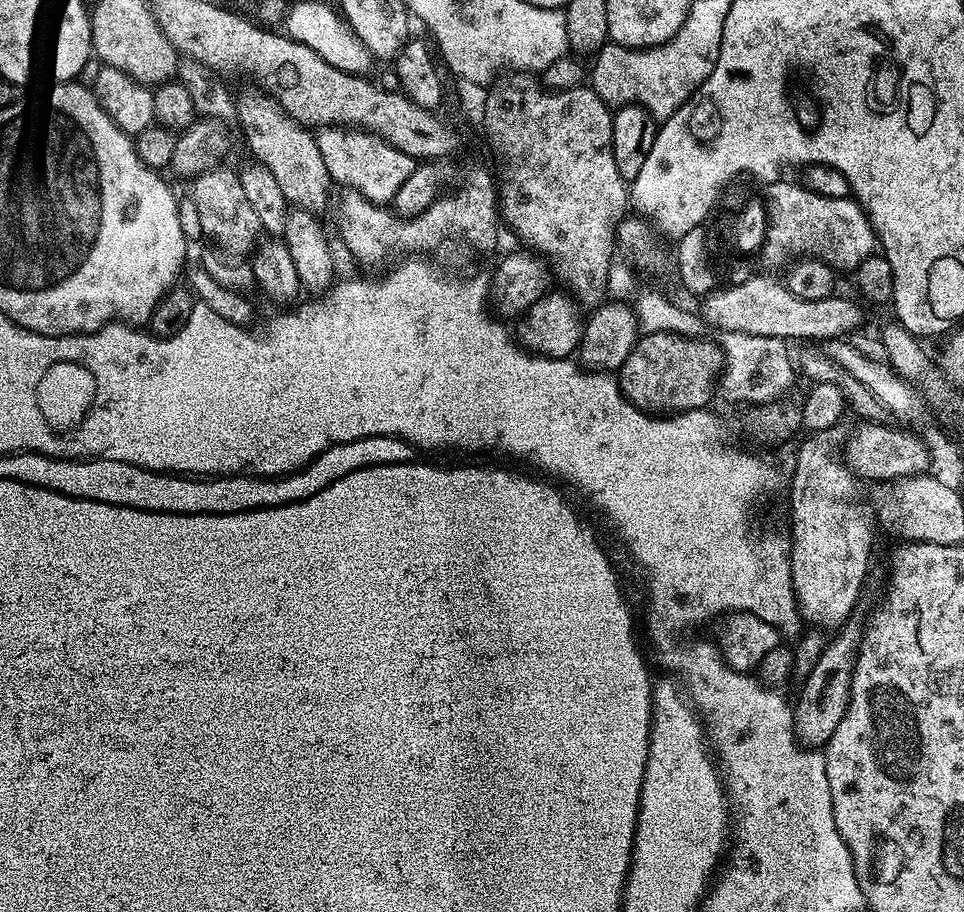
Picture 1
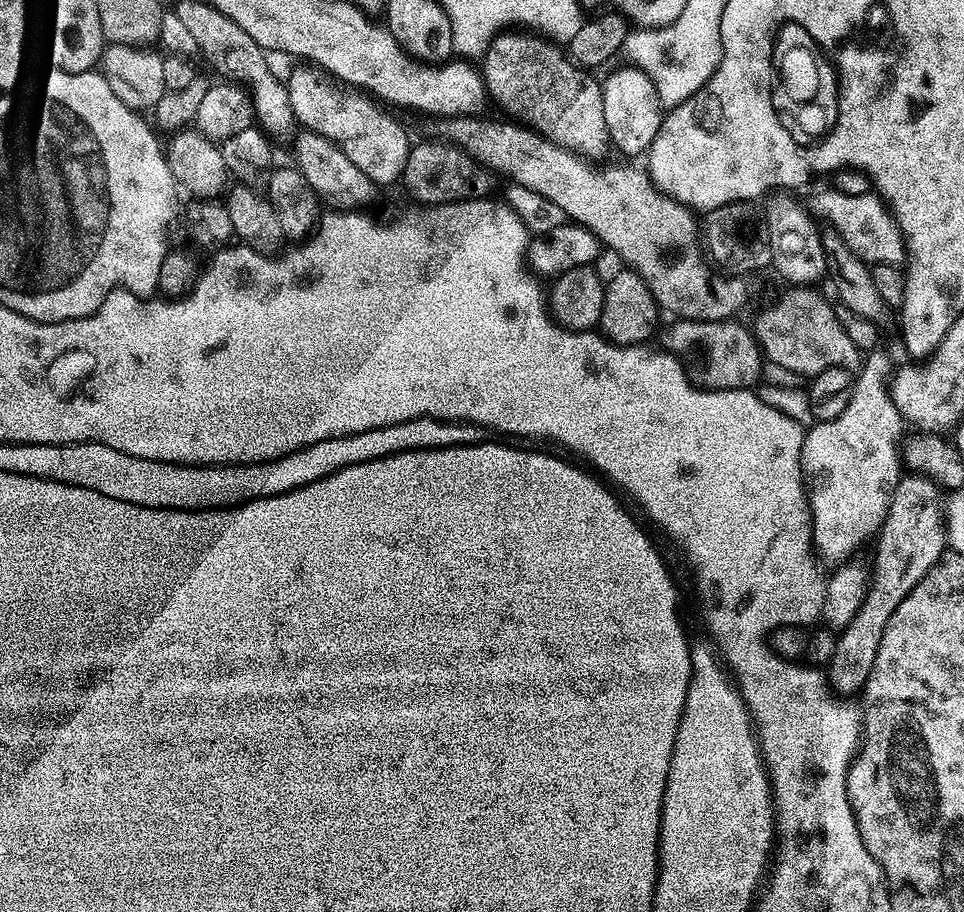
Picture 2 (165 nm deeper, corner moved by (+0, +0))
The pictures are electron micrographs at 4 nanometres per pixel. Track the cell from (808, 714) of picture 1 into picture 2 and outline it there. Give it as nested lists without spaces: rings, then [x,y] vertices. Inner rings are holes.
[[[904,474],[901,475],[898,486],[894,490],[894,494],[890,498],[890,506],[888,513],[884,519],[884,523],[879,525],[878,532],[880,537],[876,540],[876,561],[870,564],[870,579],[868,582],[868,592],[865,594],[865,600],[861,604],[861,608],[848,625],[846,625],[836,638],[836,649],[834,650],[833,658],[826,665],[826,675],[835,691],[840,694],[848,694],[844,692],[859,691],[863,689],[864,684],[868,680],[870,670],[874,670],[874,658],[878,658],[878,642],[882,642],[882,634],[886,630],[886,622],[890,622],[890,614],[894,614],[894,610],[902,602],[902,598],[906,598],[906,594],[910,594],[910,590],[914,590],[914,586],[918,586],[918,582],[922,582],[922,578],[931,570],[933,566],[939,564],[946,552],[946,504],[942,499],[942,489],[939,484],[936,484],[928,476],[921,476],[919,474]]]

